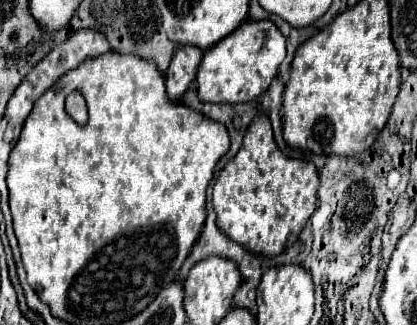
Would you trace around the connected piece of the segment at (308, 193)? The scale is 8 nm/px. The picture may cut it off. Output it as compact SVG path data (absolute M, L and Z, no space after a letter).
M259 114L247 128L241 150L213 184L213 208L219 230L257 256L277 256L293 246L317 204L319 176L313 162L289 160L273 142L267 116Z

